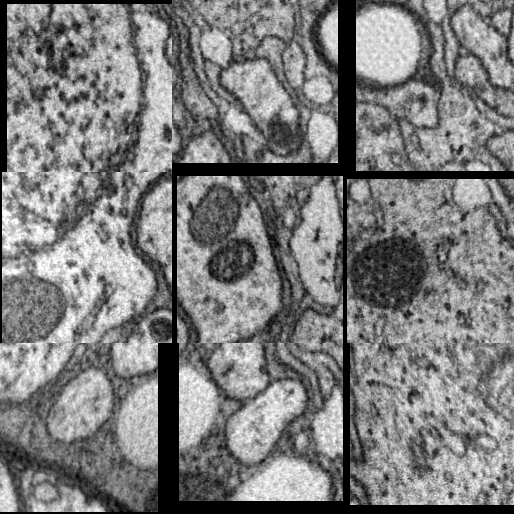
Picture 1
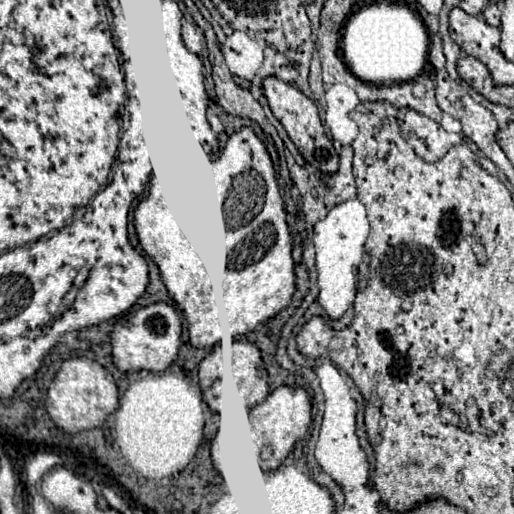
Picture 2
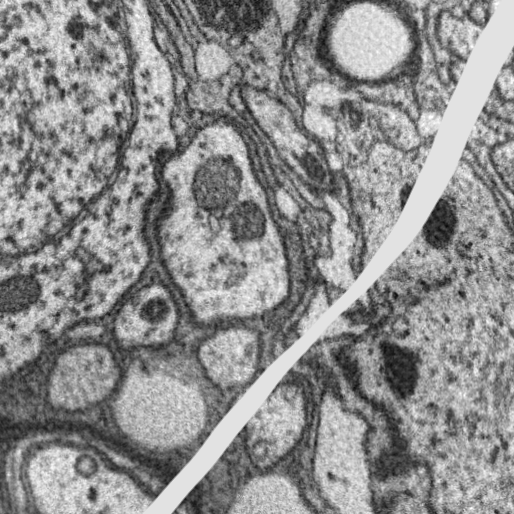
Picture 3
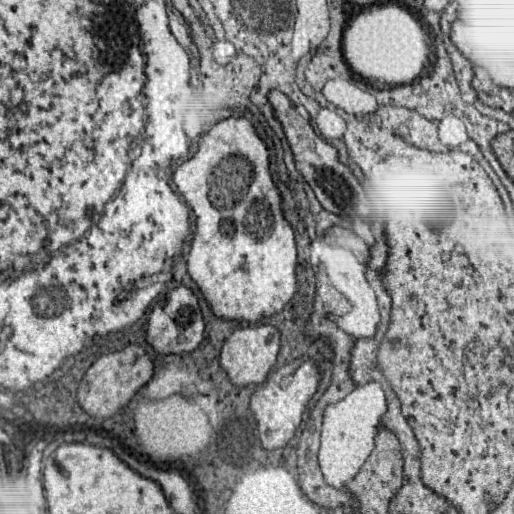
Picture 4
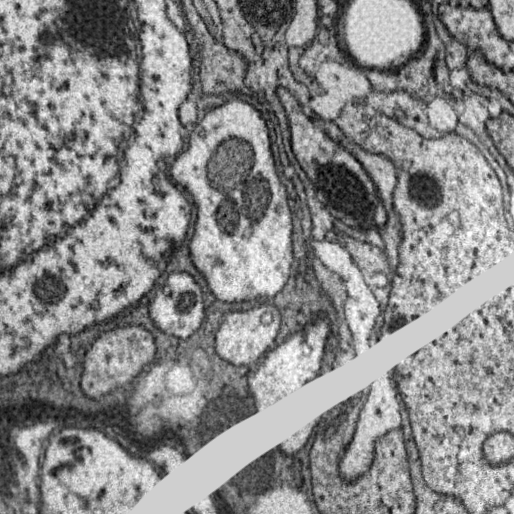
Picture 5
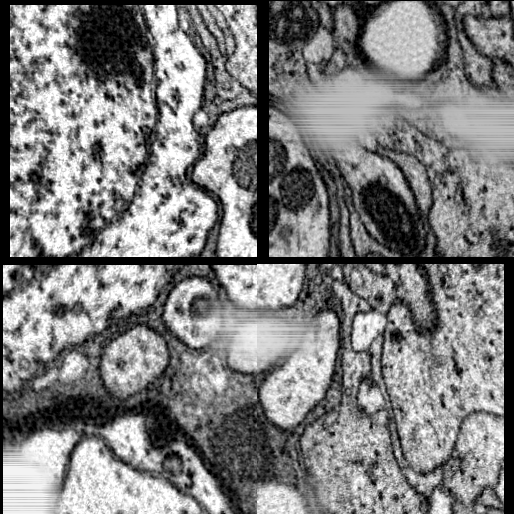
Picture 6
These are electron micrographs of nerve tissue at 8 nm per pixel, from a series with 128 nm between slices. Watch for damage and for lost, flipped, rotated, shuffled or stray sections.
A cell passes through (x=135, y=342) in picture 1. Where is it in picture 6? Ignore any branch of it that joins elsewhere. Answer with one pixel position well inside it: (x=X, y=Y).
(x=192, y=310)

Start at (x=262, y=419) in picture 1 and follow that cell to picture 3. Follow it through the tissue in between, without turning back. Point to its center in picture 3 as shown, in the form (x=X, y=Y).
(x=278, y=422)

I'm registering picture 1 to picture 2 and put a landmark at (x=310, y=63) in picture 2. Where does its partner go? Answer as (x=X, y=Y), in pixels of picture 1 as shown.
(x=291, y=54)

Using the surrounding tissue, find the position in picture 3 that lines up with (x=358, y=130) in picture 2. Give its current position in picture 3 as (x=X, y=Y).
(x=334, y=131)

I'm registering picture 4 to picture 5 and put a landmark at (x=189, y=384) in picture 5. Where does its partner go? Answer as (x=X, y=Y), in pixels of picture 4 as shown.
(x=199, y=397)

